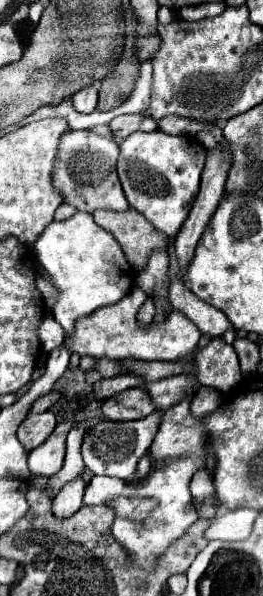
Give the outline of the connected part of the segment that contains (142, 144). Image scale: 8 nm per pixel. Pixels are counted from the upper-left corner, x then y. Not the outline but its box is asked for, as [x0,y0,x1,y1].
[118,129,206,237]

